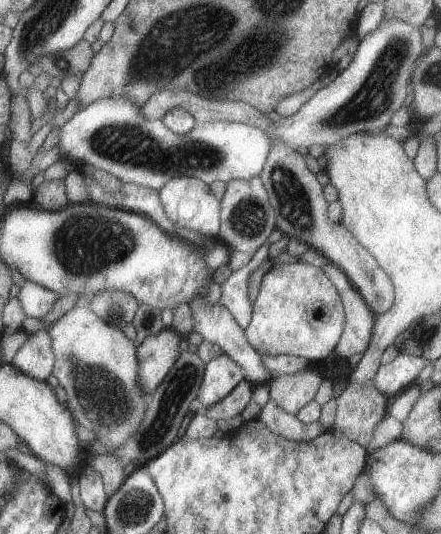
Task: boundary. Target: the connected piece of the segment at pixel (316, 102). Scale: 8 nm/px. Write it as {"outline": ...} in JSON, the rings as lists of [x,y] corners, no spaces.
{"outline":[[[384,16],[380,25],[360,41],[354,59],[347,69],[339,72],[334,81],[320,89],[292,117],[280,117],[280,120],[275,123],[276,139],[288,143],[292,149],[296,150],[299,146],[306,148],[312,145],[334,146],[334,143],[338,143],[340,139],[344,139],[352,133],[360,133],[360,131],[384,131],[390,125],[394,113],[404,106],[405,98],[410,91],[411,75],[415,69],[415,62],[423,53],[424,48],[418,27],[414,27],[402,19],[386,19]]]}

